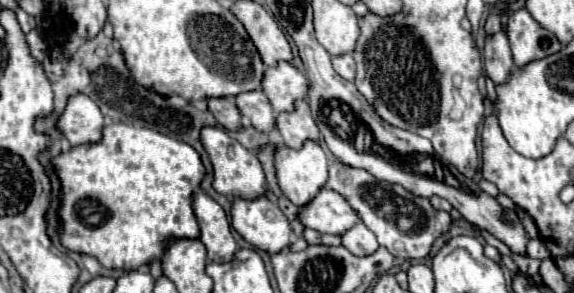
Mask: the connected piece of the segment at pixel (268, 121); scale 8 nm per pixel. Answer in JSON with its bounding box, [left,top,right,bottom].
[234,90,276,134]

